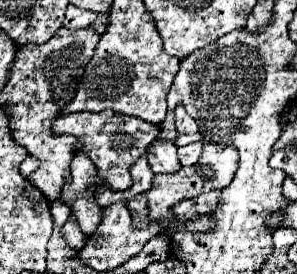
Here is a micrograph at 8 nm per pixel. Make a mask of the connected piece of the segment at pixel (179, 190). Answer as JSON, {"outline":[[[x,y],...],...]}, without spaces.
{"outline":[[[204,143],[204,153],[200,157],[200,161],[196,165],[190,167],[182,167],[178,173],[170,173],[170,175],[156,175],[152,189],[146,191],[148,195],[148,207],[150,207],[150,217],[154,221],[166,221],[170,227],[168,230],[171,233],[179,231],[188,232],[206,232],[211,230],[215,223],[210,216],[200,216],[190,223],[180,223],[170,213],[170,207],[182,199],[188,197],[196,197],[200,193],[208,193],[212,189],[224,189],[232,177],[236,175],[238,169],[238,151],[236,147],[230,145],[218,145],[218,143]]]}

